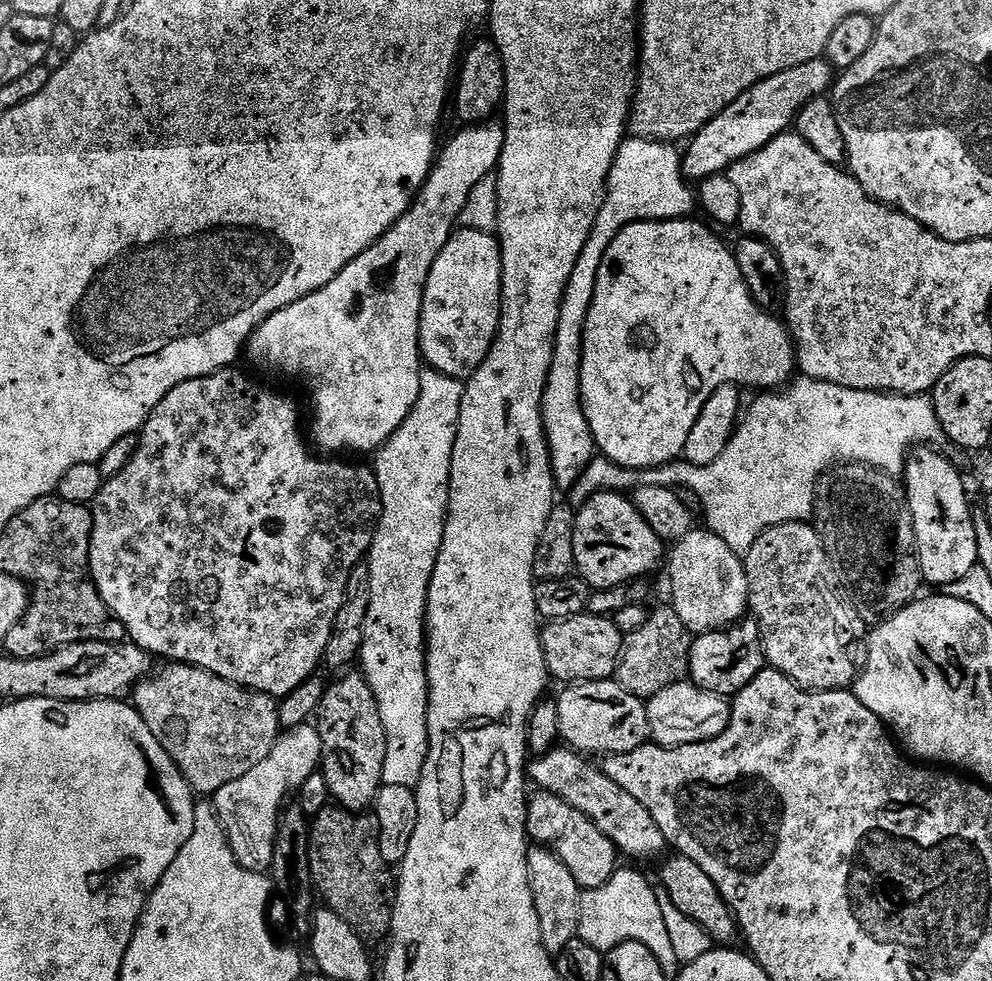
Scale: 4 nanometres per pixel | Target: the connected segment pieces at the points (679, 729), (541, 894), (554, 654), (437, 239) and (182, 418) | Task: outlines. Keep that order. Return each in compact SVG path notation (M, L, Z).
M691 682L668 686L649 699L647 706L651 739L664 748L677 748L712 740L726 731L732 717L731 703L725 697L702 690Z
M548 846L529 847L528 877L530 890L534 894L534 910L538 910L542 926L542 946L553 954L566 950L566 945L580 934L580 883Z
M591 614L545 623L540 633L540 641L542 642L549 677L553 681L565 680L563 683L568 686L613 679L625 649L625 633L621 632L616 625L615 619Z
M489 118L483 122L472 122L469 123L467 126L464 126L464 129L461 130L460 133L457 134L456 137L453 138L452 141L449 142L448 145L441 147L439 149L438 155L432 165L432 171L428 173L427 178L424 180L424 183L420 186L420 191L415 200L413 200L412 205L404 211L402 214L402 218L398 218L398 222L394 222L391 228L386 230L386 234L382 234L382 238L378 238L377 240L369 246L369 248L364 251L362 254L358 254L358 258L354 258L349 262L344 269L338 273L337 276L334 277L330 282L326 282L326 286L322 286L318 291L311 292L309 296L306 298L302 298L298 302L294 302L290 306L286 306L282 310L278 310L273 314L273 316L268 316L263 320L259 326L256 327L255 332L253 332L252 336L247 342L246 345L246 352L247 355L252 355L254 359L257 360L258 363L261 364L264 368L273 368L276 372L281 372L284 376L301 376L302 379L308 383L308 388L312 391L312 412L316 417L312 420L312 432L310 428L310 436L311 439L314 441L316 439L315 447L319 449L321 453L324 454L340 454L340 452L345 448L348 452L369 452L369 454L375 453L377 450L383 448L384 444L392 437L394 433L398 430L398 426L402 426L402 422L406 422L406 418L410 414L410 410L414 410L414 402L418 402L418 394L420 393L420 374L422 371L422 357L420 355L420 315L422 314L422 298L424 297L424 291L426 290L426 278L430 278L430 266L434 266L434 258L438 258L438 254L442 254L442 246L446 246L446 242L452 237L454 229L461 223L463 214L464 214L464 207L466 206L466 202L470 198L470 194L474 190L474 186L478 186L478 182L482 182L483 180L489 179L495 173L500 159L502 158L502 146L504 145L504 126L503 123L499 119L496 118Z
M229 366L209 376L182 382L174 386L174 390L170 390L158 406L154 406L148 421L138 433L134 458L130 458L123 472L105 479L102 490L90 505L92 541L88 565L102 602L106 602L112 615L122 622L131 643L153 657L165 656L163 659L168 662L192 664L226 682L237 684L239 688L283 698L298 690L302 682L317 675L319 668L316 667L321 667L324 651L334 630L334 618L344 604L352 571L372 549L372 539L380 528L380 515L384 507L380 501L375 471L369 465L367 468L364 464L347 464L340 460L344 458L325 458L317 454L306 439L305 429L304 432L300 429L300 412L295 402L236 370Z

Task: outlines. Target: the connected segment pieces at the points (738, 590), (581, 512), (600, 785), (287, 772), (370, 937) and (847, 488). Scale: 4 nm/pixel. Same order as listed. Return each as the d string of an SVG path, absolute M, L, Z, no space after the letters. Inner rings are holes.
M693 530L675 541L673 548L667 561L672 579L670 604L691 633L716 632L745 619L749 606L744 562L722 538L707 530Z
M599 492L586 503L579 505L574 525L574 558L576 572L593 590L613 588L637 578L651 577L651 572L661 564L666 556L666 544L658 534L650 528L650 522L636 509L635 499L622 492Z
M557 746L544 756L535 757L527 765L527 775L538 782L540 791L549 792L562 798L576 810L586 814L600 830L610 838L610 842L621 853L633 856L636 860L648 860L651 856L665 855L666 841L662 830L658 830L658 822L618 782L606 778L603 767L599 763L591 764L587 755L581 754L567 746Z
M309 722L297 728L281 731L270 750L270 754L266 754L266 758L262 758L262 762L258 762L258 766L254 766L254 770L249 770L247 774L242 774L242 778L237 778L234 782L222 786L222 790L215 792L216 816L224 828L224 833L228 835L230 850L234 854L234 858L243 868L251 872L262 873L267 873L271 869L276 831L278 830L280 813L284 811L286 801L289 799L287 796L291 792L293 795L300 789L302 782L306 782L306 778L310 778L310 774L317 772L321 761L322 738L318 734L315 723Z
M339 806L323 808L311 821L308 833L308 853L315 895L319 899L321 896L326 907L334 914L338 914L338 918L348 923L350 930L354 930L369 945L375 946L379 940L387 941L392 931L397 877L390 865L382 858L380 827L376 815L347 812Z
M844 462L829 468L816 484L814 527L822 538L841 588L865 621L883 622L921 595L922 577L920 558L916 555L914 518L910 514L907 491L897 477L868 464Z

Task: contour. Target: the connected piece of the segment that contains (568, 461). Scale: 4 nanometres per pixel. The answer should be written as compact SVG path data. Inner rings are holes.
M633 136L620 144L607 178L607 193L598 214L598 222L594 222L594 230L590 230L590 238L586 238L582 254L578 254L574 274L570 274L558 318L556 353L544 391L544 433L548 439L552 477L557 489L572 488L574 482L582 478L582 470L586 470L598 452L590 422L586 422L580 401L580 363L584 353L584 327L590 314L590 302L594 302L594 286L598 282L598 266L602 266L602 258L606 250L610 250L610 242L618 238L626 226L637 224L639 220L683 220L695 213L692 211L697 211L697 193L688 188L690 186L683 174L682 156L679 149L675 148L673 143L667 141Z

